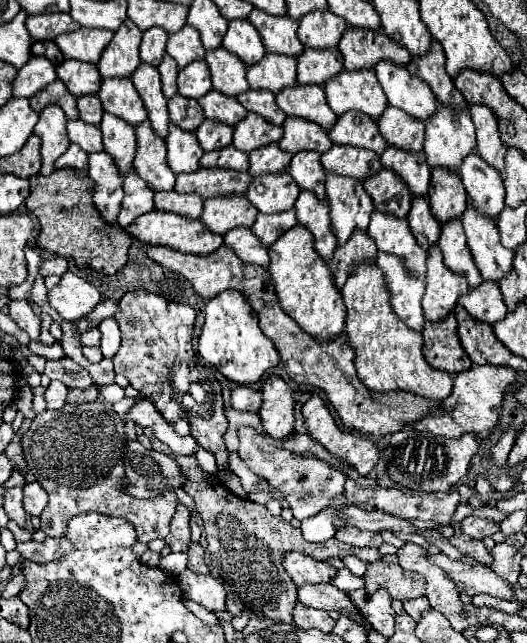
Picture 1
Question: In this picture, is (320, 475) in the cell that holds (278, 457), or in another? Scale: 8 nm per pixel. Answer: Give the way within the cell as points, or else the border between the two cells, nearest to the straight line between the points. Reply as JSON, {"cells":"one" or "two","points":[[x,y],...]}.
{"cells":"one","points":[[299,464]]}

